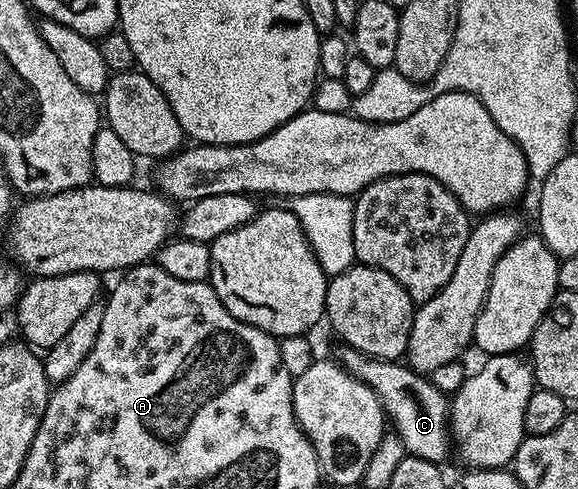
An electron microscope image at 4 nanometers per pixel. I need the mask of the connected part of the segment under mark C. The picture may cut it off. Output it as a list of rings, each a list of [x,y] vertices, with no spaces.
[[[344,343],[338,346],[335,354],[337,364],[375,391],[392,432],[403,439],[406,454],[428,461],[444,462],[444,457],[451,453],[450,398],[440,393],[428,376],[415,372],[400,360],[384,361],[378,357],[368,357],[366,353],[360,353]]]

